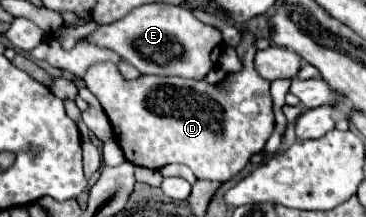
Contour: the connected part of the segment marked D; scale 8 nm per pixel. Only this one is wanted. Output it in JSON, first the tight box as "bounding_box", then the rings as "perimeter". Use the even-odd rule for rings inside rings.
{"bounding_box":[81,32,275,182],"perimeter":[[[245,32],[243,42],[237,46],[243,70],[237,74],[229,74],[227,80],[215,86],[207,84],[205,80],[195,82],[185,78],[161,78],[161,76],[139,76],[137,80],[125,80],[119,74],[117,64],[113,62],[97,62],[95,66],[89,66],[87,72],[81,76],[81,80],[91,90],[91,94],[101,102],[105,114],[113,124],[115,138],[131,164],[149,170],[159,170],[167,164],[185,164],[193,170],[197,178],[227,182],[247,166],[253,154],[259,154],[263,150],[275,128],[269,82],[263,80],[253,68],[253,56],[257,52],[253,42],[255,38],[249,32]]]}

